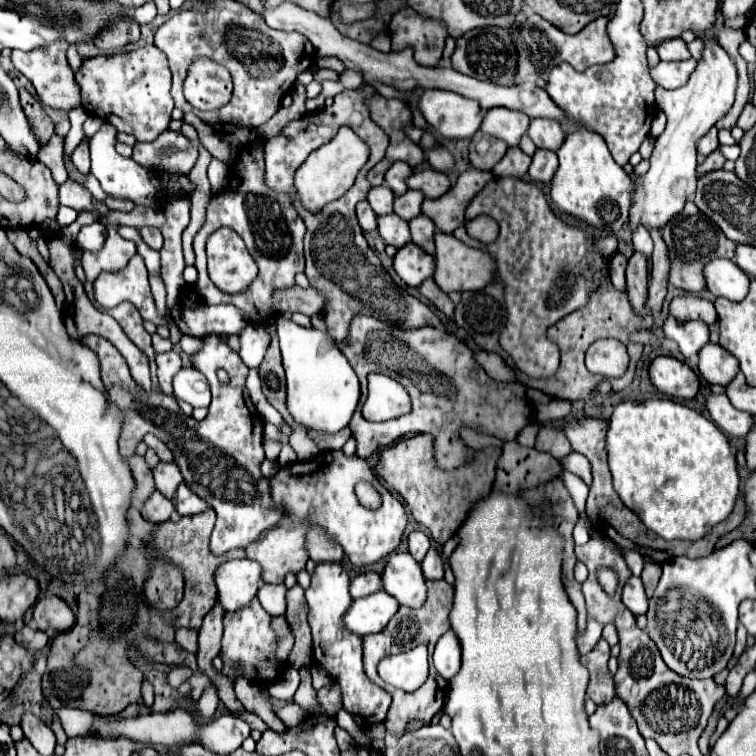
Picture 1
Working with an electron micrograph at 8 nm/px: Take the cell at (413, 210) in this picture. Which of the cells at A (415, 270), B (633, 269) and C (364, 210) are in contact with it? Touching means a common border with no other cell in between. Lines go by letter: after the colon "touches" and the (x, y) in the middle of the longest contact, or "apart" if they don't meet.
A: apart
B: apart
C: apart

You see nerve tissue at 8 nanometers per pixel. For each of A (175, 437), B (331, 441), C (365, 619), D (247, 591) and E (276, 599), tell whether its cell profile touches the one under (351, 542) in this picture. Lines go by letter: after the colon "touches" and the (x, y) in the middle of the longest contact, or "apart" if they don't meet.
A: touches (273, 501)
B: touches (331, 450)
C: apart
D: touches (259, 564)
E: touches (272, 583)

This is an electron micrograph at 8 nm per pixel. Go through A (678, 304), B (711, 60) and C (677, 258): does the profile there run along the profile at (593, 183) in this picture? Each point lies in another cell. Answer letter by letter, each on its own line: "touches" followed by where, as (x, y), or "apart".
A: apart
B: touches (631, 202)
C: apart

